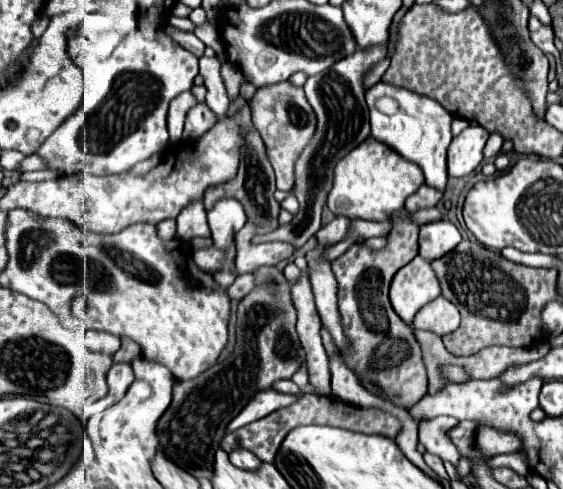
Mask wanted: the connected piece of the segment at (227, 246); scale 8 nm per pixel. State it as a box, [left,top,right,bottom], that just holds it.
[208,199,246,265]

